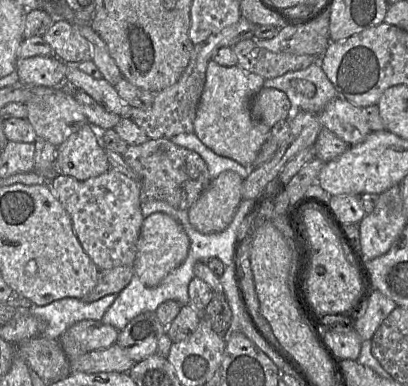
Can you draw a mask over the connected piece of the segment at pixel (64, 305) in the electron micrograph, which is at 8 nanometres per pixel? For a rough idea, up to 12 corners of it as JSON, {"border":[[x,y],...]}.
{"border":[[117,294],[94,302],[64,298],[17,307],[44,322],[40,336],[59,340],[83,320],[101,320]]}

